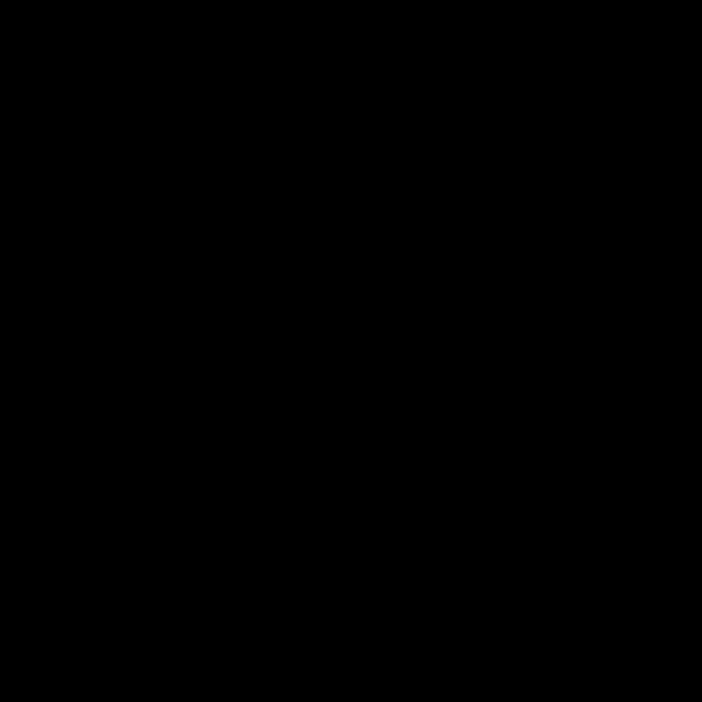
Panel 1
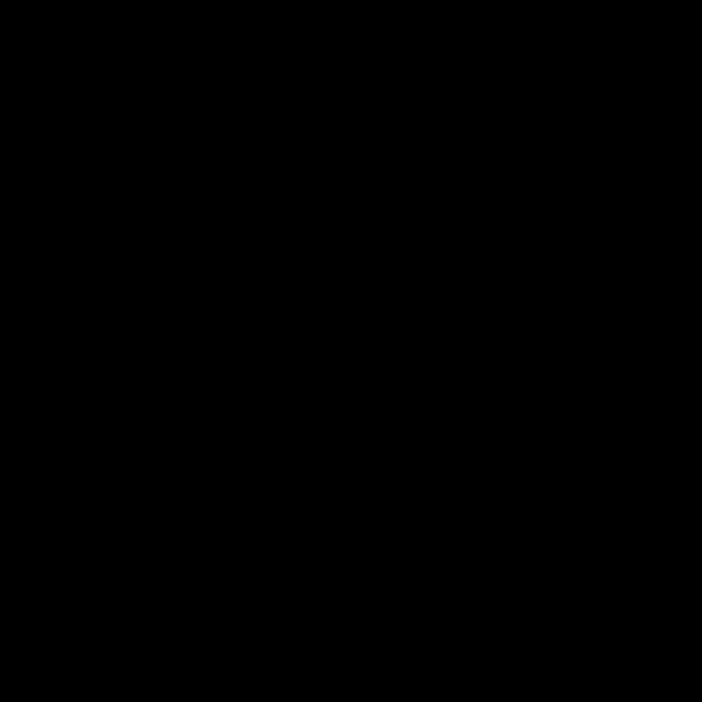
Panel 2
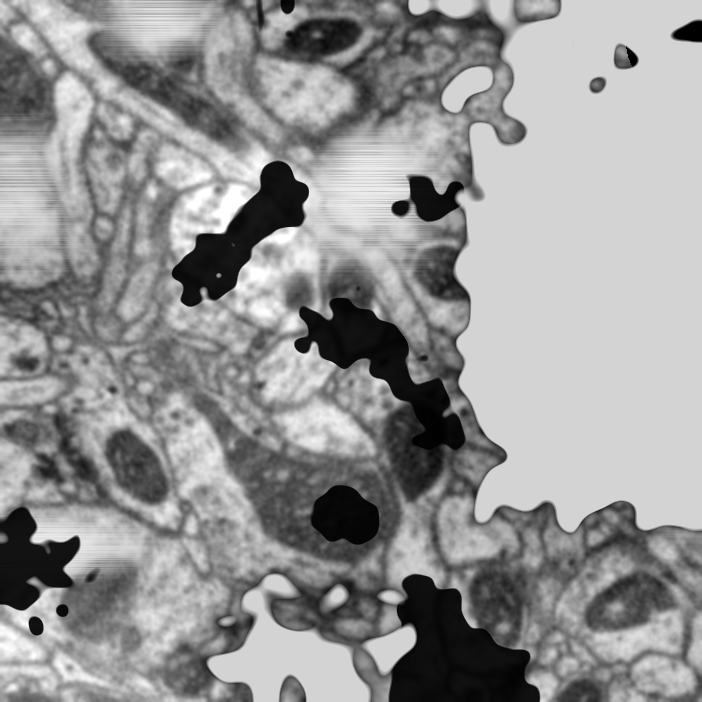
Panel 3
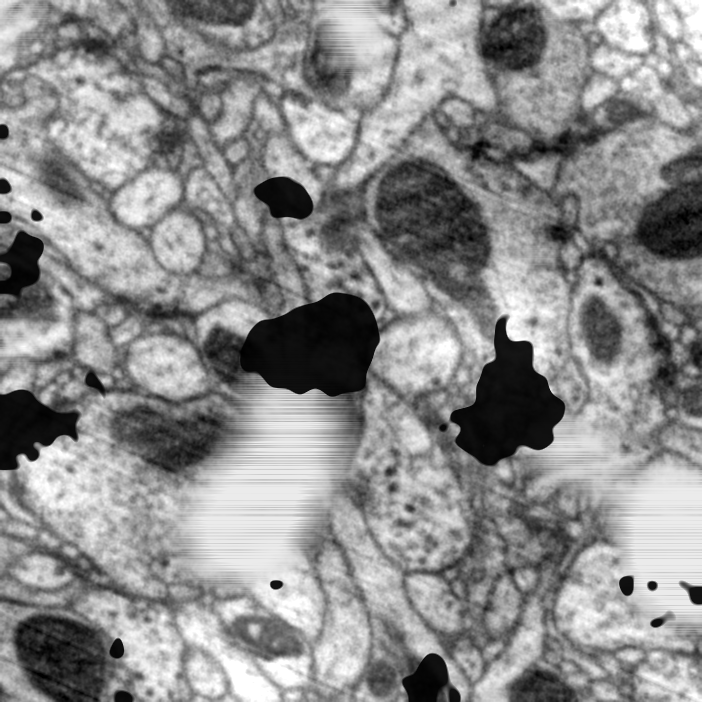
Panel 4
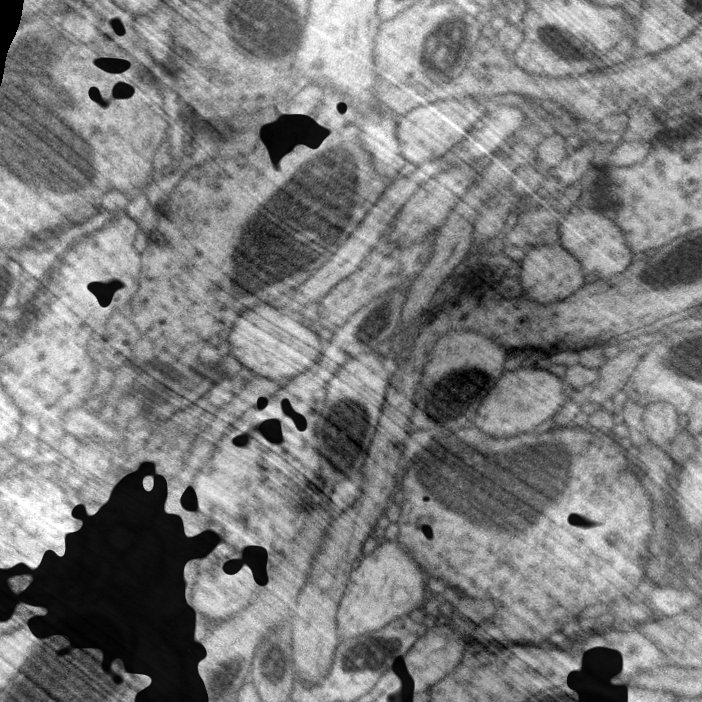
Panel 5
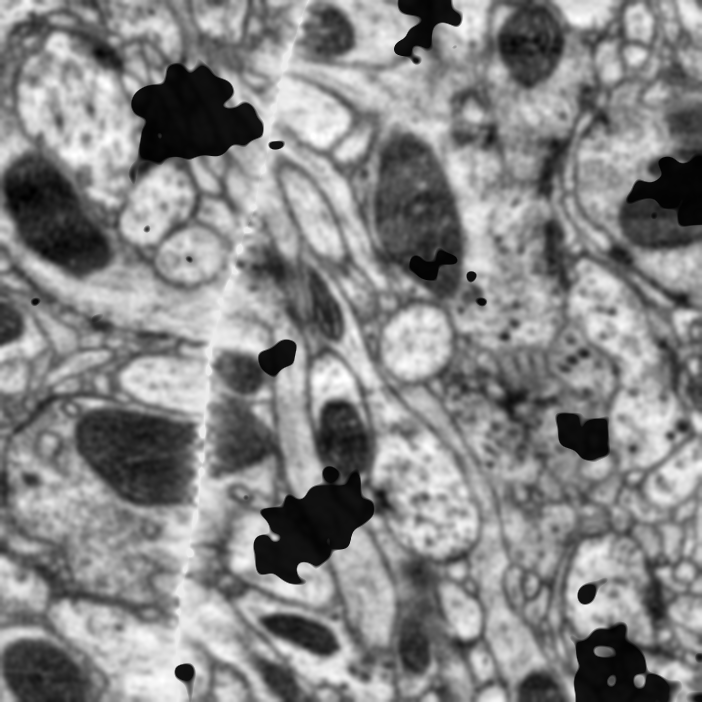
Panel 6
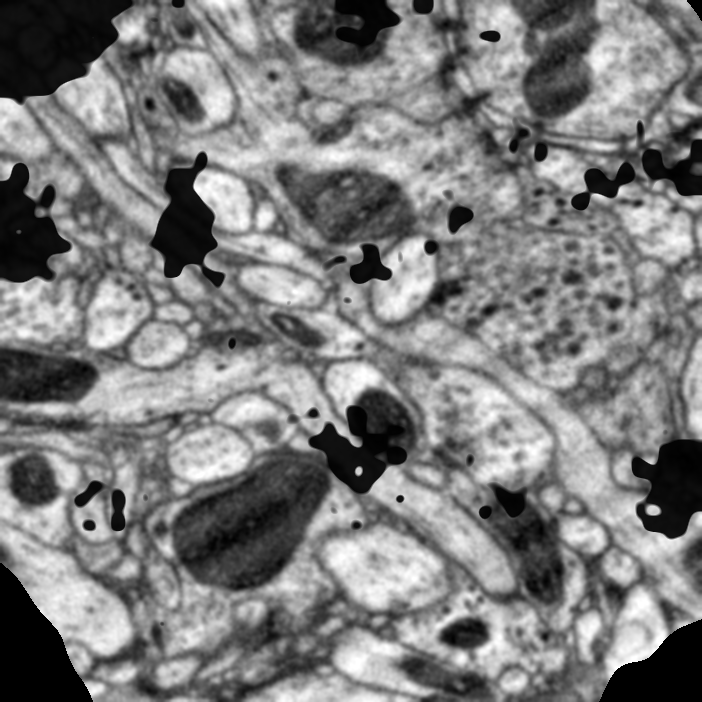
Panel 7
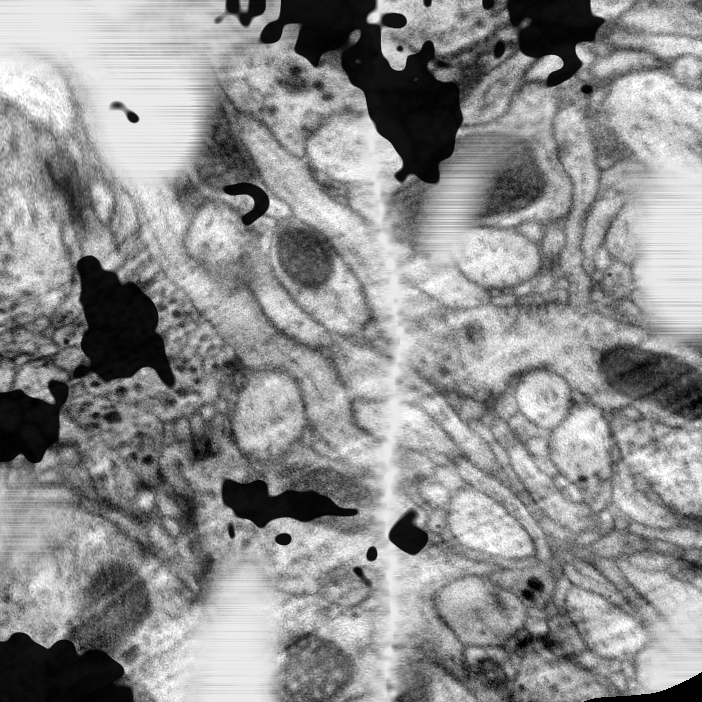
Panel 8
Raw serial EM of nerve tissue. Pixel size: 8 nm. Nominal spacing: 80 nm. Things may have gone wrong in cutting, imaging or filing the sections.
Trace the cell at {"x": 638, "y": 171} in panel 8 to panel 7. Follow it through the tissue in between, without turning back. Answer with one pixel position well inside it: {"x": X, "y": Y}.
{"x": 94, "y": 560}

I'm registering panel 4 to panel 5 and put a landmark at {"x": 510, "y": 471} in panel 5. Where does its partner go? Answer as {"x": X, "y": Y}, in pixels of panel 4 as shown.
{"x": 163, "y": 430}

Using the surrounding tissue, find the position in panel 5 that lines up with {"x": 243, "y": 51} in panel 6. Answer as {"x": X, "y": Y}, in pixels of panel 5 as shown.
{"x": 512, "y": 74}

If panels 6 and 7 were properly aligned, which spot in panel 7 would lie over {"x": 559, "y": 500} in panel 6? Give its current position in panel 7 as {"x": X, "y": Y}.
{"x": 632, "y": 350}

